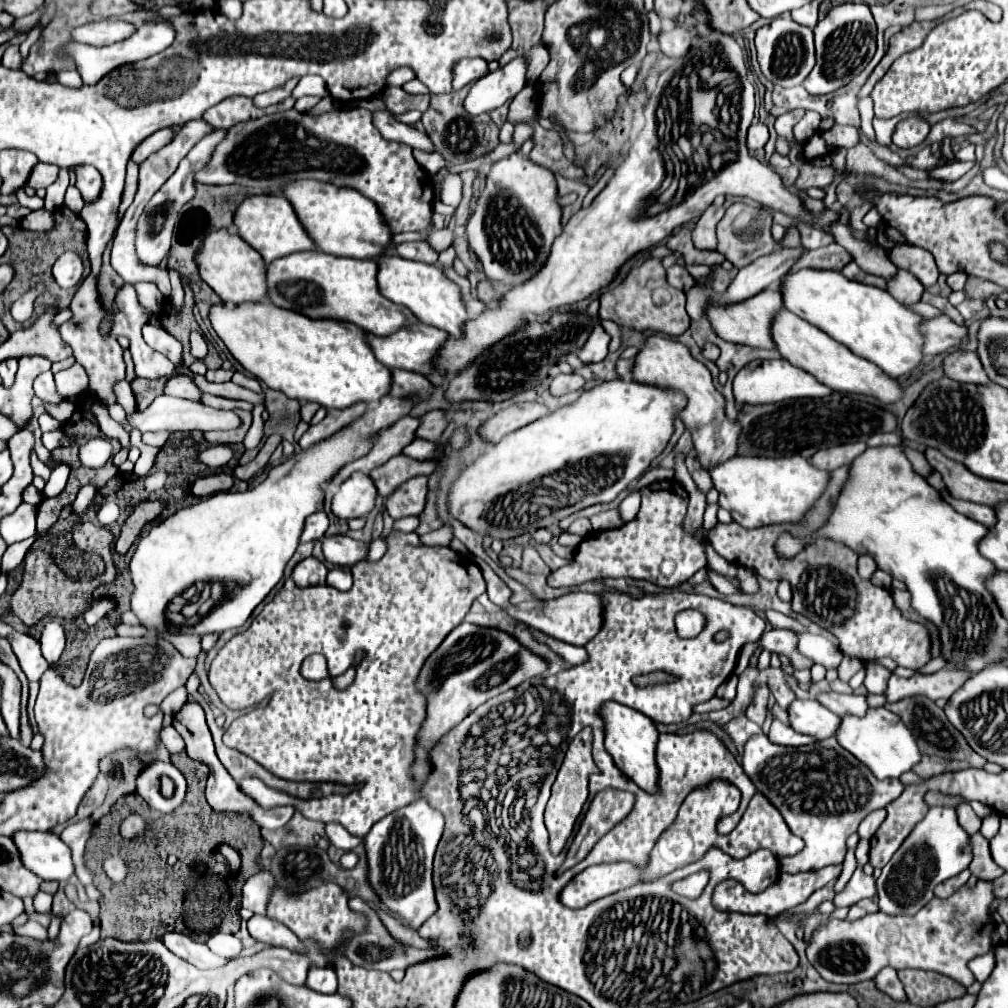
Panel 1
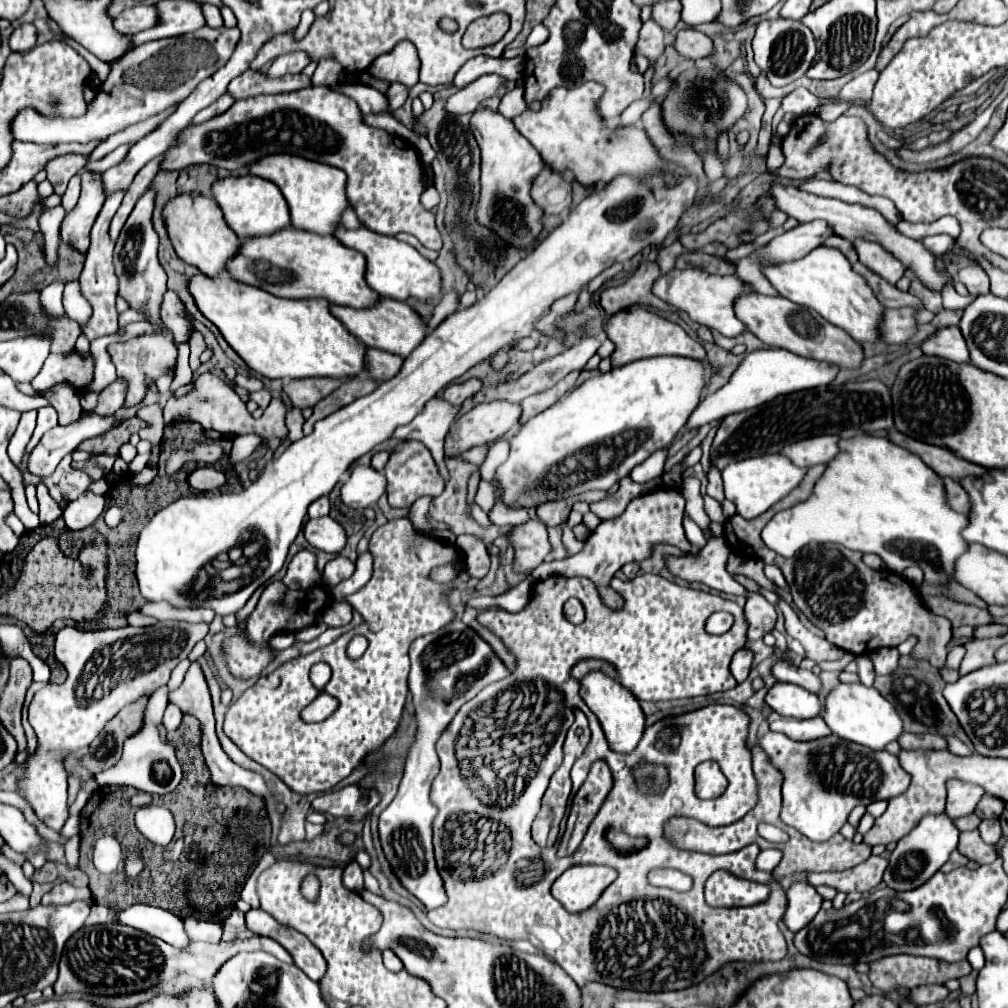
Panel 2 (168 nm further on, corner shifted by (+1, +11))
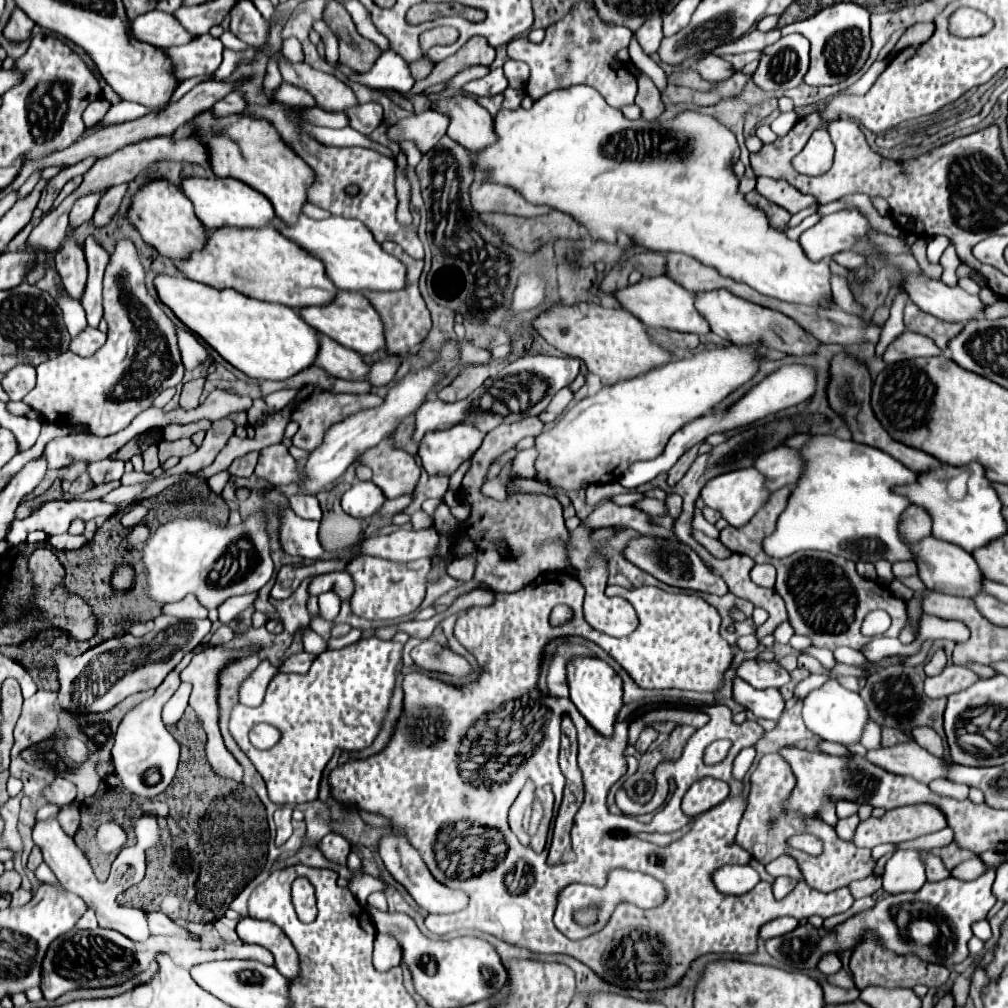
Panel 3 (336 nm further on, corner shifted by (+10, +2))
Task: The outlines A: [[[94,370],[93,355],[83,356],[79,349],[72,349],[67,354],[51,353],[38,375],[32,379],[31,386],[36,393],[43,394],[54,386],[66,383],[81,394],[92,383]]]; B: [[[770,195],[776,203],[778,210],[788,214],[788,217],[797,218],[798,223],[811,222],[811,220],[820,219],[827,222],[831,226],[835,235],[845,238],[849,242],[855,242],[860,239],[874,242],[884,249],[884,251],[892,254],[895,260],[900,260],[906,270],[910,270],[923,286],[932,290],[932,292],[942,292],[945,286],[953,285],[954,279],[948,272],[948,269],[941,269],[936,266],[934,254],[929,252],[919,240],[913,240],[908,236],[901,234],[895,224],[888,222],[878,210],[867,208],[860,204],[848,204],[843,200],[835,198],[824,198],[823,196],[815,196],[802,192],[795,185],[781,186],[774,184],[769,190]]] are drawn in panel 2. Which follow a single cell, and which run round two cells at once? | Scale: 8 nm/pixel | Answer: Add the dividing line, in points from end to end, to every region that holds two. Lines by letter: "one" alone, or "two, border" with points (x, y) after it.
A: one
B: one

